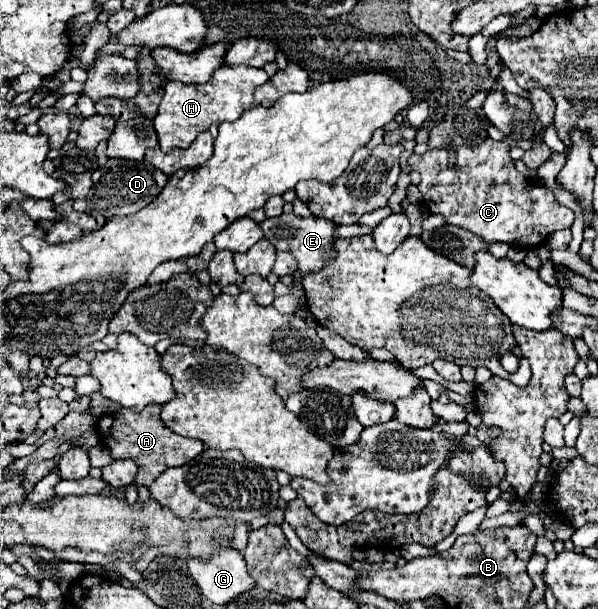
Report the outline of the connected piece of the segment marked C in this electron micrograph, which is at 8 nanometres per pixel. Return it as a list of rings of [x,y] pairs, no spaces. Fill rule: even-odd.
[[[488,137],[480,147],[474,147],[474,149],[460,147],[456,151],[456,161],[452,165],[448,165],[446,149],[430,149],[424,155],[414,153],[408,159],[408,165],[410,169],[416,169],[420,173],[418,189],[422,193],[424,209],[432,215],[442,215],[450,225],[456,225],[480,235],[488,243],[500,241],[512,247],[536,247],[536,245],[542,245],[554,231],[570,229],[576,219],[574,211],[560,205],[550,189],[534,185],[530,179],[524,179],[524,175],[516,171],[508,151],[510,147],[506,143],[494,141]]]

